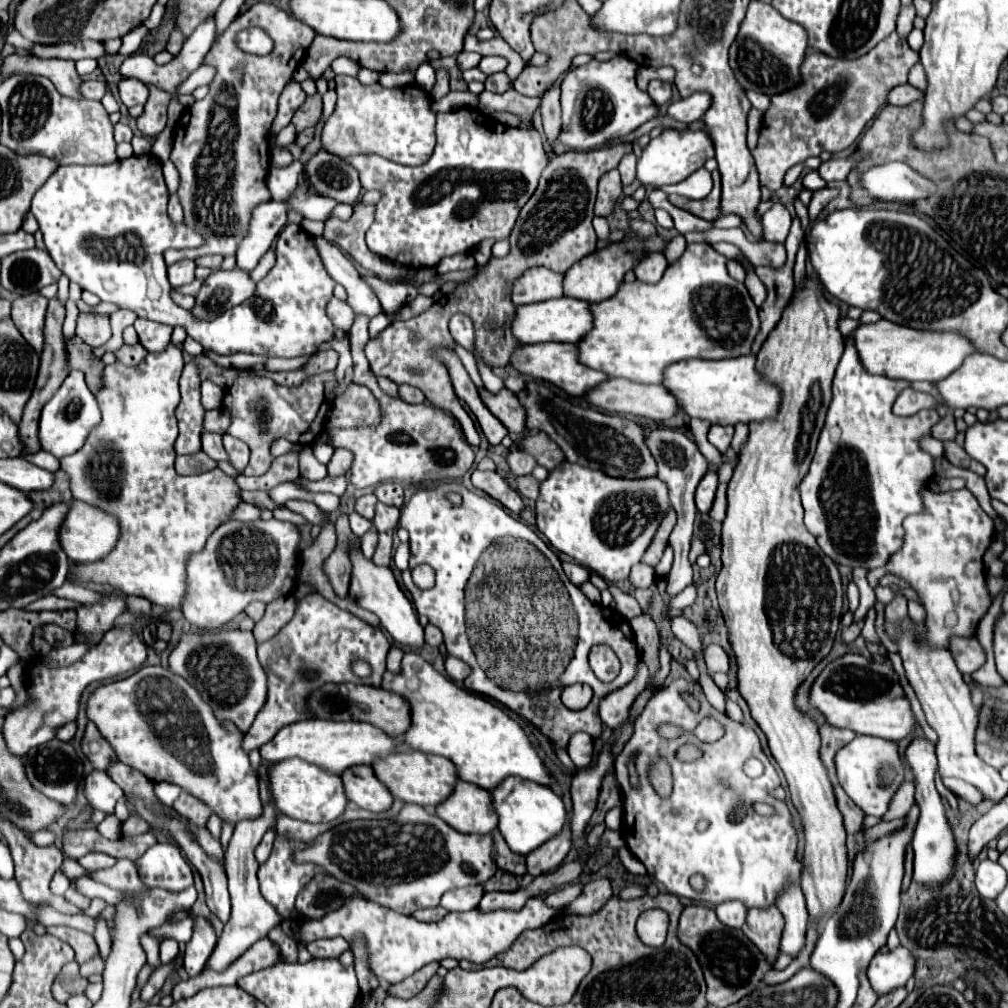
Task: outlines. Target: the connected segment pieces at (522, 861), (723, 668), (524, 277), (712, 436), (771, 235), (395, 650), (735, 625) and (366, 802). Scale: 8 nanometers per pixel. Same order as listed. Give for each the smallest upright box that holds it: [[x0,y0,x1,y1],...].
[[494,831,526,877],[706,644,731,673],[512,267,564,305],[708,425,734,453],[762,203,790,243],[386,647,404,671],[716,279,848,921],[340,765,392,813]]

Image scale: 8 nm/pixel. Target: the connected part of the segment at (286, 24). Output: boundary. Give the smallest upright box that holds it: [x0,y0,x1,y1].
[164,3,316,263]

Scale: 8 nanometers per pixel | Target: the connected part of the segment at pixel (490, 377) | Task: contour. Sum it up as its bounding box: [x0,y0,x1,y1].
[478,359,504,393]

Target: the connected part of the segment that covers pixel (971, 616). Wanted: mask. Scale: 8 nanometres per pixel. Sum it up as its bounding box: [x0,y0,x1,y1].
[880,489,994,649]

